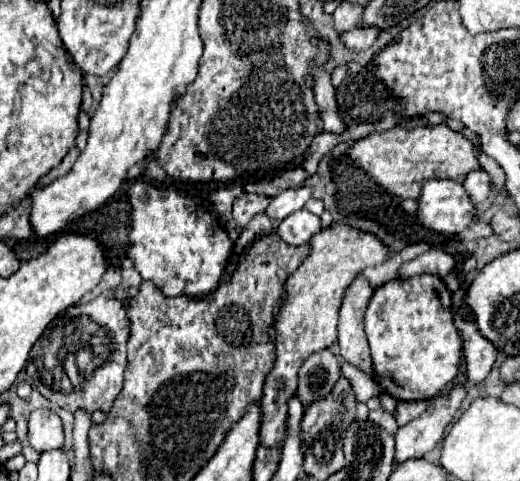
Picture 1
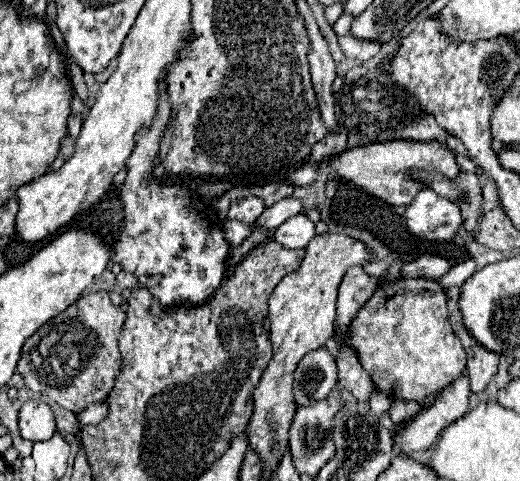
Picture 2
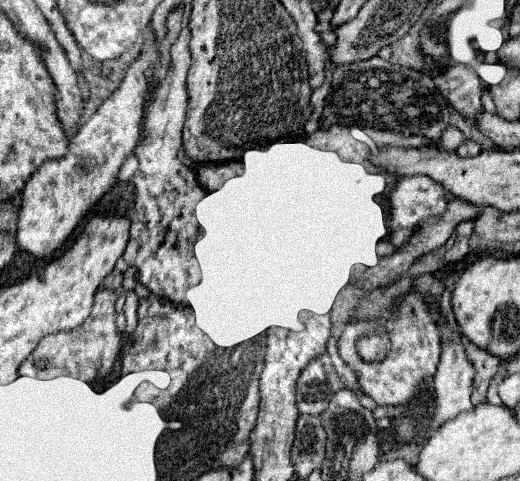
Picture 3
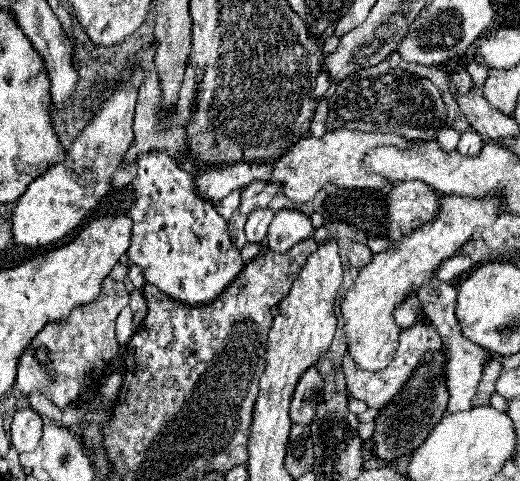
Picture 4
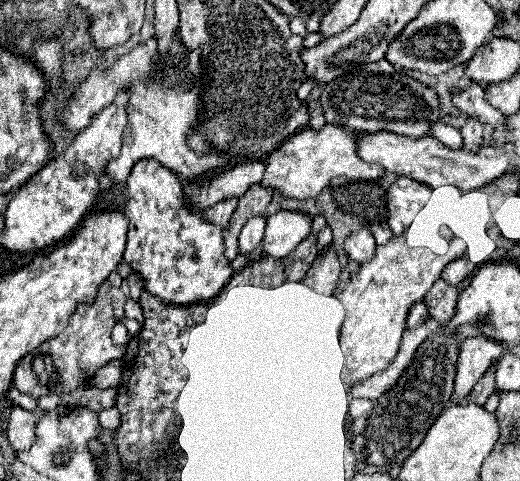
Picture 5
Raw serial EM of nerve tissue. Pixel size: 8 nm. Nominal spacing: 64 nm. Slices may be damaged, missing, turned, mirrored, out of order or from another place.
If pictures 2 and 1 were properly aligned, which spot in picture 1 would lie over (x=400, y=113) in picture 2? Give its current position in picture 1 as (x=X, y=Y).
(x=403, y=105)

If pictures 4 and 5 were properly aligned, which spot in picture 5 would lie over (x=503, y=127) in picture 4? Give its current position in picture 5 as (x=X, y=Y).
(x=507, y=132)

